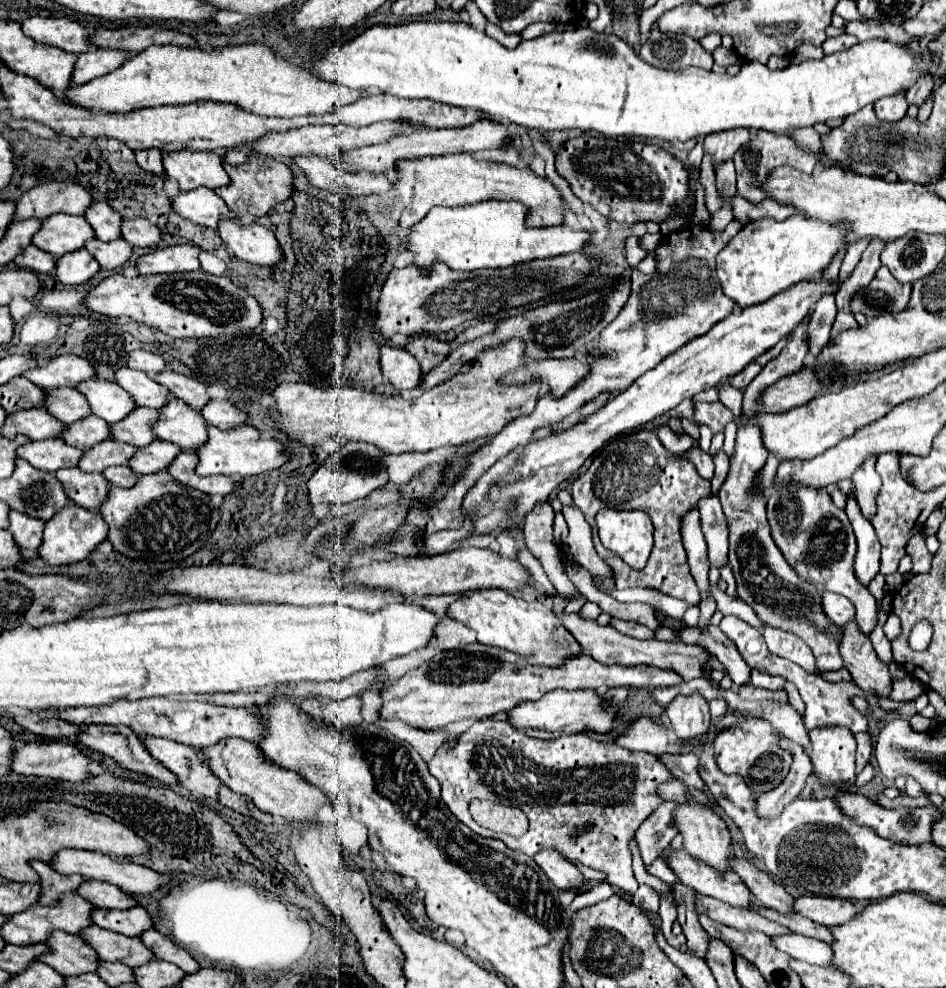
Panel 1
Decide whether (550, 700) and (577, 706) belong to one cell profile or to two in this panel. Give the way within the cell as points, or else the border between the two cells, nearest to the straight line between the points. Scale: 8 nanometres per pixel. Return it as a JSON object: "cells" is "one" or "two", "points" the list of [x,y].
{"cells":"one","points":[[576,707]]}

